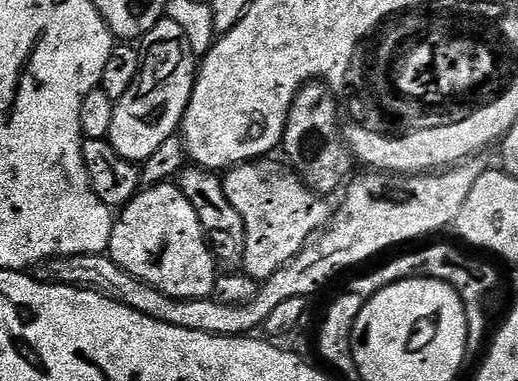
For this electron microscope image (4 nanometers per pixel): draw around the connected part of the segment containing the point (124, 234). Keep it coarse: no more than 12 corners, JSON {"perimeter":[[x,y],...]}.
{"perimeter":[[174,183],[115,216],[109,255],[178,300],[215,291],[217,261]]}

